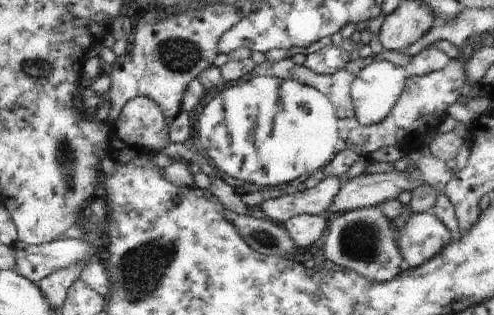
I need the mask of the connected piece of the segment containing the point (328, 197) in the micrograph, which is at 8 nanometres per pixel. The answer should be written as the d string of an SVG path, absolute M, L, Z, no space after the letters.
M329 177L315 187L264 200L259 206L266 218L283 224L296 215L323 215L340 190L339 177Z

